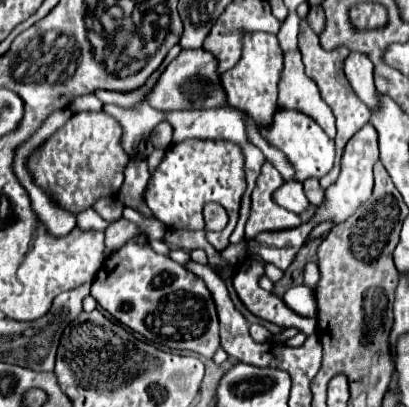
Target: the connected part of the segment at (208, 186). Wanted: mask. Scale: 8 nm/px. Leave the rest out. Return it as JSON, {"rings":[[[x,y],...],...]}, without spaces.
{"rings":[[[181,141],[177,145],[171,145],[151,175],[149,181],[149,209],[157,215],[161,223],[165,223],[169,229],[191,229],[201,231],[205,229],[203,223],[203,205],[209,201],[215,201],[227,209],[229,223],[223,231],[213,233],[207,231],[205,239],[215,247],[217,253],[227,247],[229,235],[233,233],[237,219],[239,219],[239,205],[241,197],[245,193],[245,157],[241,153],[241,147],[233,145],[231,141]]]}

